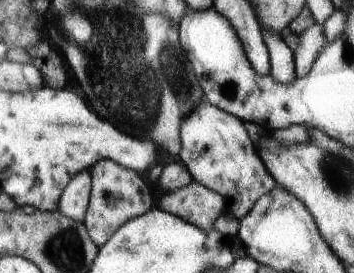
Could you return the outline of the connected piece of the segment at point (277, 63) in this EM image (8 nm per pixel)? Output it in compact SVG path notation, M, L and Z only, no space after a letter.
M262 28L265 36L266 46L270 51L270 73L275 80L281 84L291 85L297 80L296 65L293 52L281 39L280 35L275 35L273 31Z

